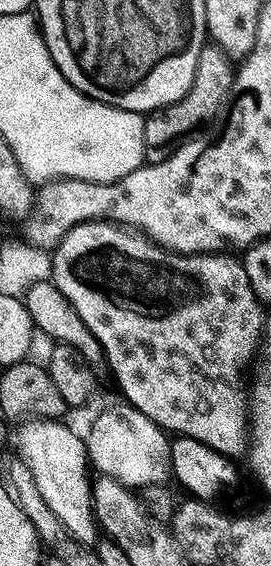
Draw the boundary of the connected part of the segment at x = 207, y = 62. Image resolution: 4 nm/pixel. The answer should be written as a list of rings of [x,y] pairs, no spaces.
[[[214,43],[204,44],[203,53],[197,59],[197,71],[193,75],[193,83],[189,87],[189,91],[185,91],[185,95],[181,95],[181,99],[177,99],[171,105],[167,105],[163,109],[153,109],[144,116],[144,162],[161,163],[165,159],[169,159],[169,155],[173,155],[173,151],[179,149],[177,147],[173,147],[173,150],[167,149],[165,145],[169,145],[169,141],[173,141],[175,137],[179,137],[187,131],[189,131],[190,137],[194,137],[200,131],[206,130],[228,104],[234,82],[235,69],[232,62],[219,52],[219,48]]]

